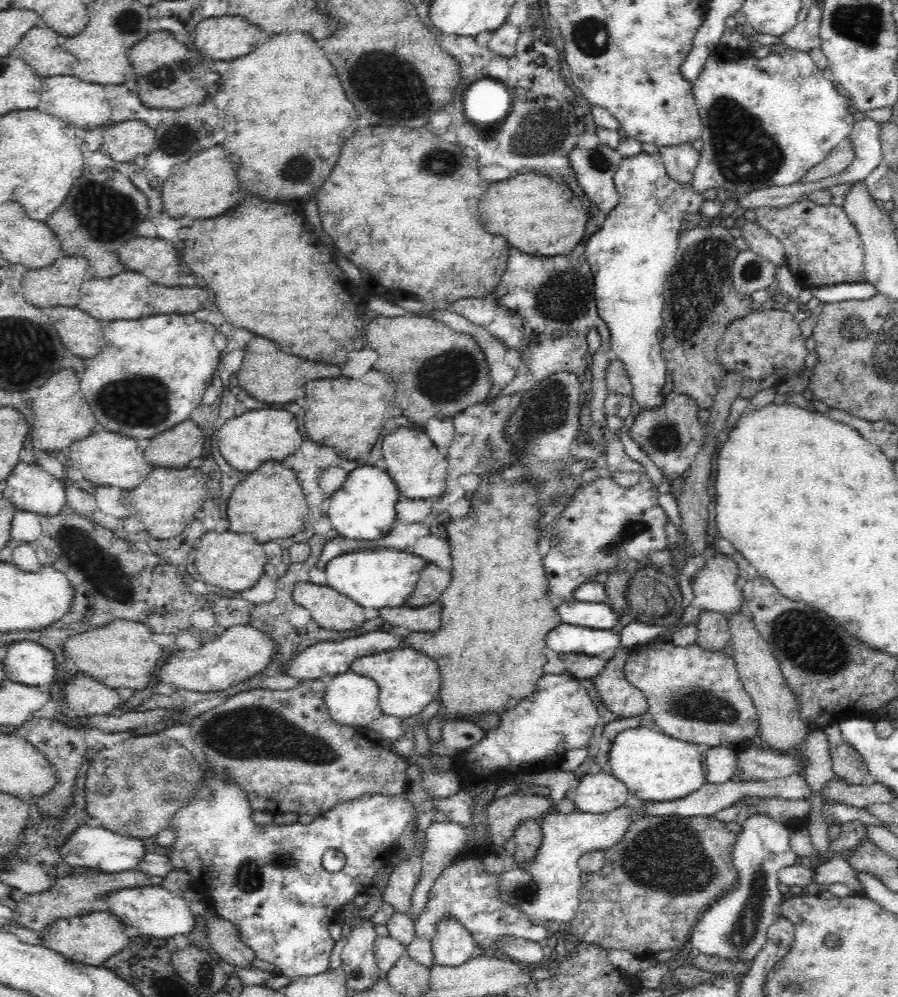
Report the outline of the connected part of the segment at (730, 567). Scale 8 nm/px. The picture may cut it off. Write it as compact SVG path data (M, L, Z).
M726 555L712 557L706 566L701 566L698 573L693 576L694 598L691 600L690 604L686 606L681 619L675 623L674 626L670 626L668 630L656 634L653 642L672 642L673 633L680 630L682 627L696 625L699 620L699 614L702 611L714 611L727 616L728 614L732 614L732 612L736 612L736 610L740 610L741 607L744 607L743 593L740 593L740 591L736 589L736 584L734 583L736 582L736 578L738 578L738 568L730 557L726 557Z

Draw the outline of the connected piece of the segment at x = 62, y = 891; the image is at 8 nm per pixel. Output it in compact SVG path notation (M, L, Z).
M138 868L122 873L105 873L95 876L83 875L62 878L52 886L52 890L44 894L30 894L24 900L15 904L15 927L26 927L36 932L44 932L48 926L52 926L58 919L67 919L75 916L86 916L98 909L104 909L108 896L120 890L132 890L147 886L162 887L164 880L160 877L148 876Z

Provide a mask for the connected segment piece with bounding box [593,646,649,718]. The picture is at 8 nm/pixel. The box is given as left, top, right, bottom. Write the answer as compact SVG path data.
M625 647L617 648L606 670L593 678L599 703L621 718L641 716L649 707L647 698L626 678L628 651Z

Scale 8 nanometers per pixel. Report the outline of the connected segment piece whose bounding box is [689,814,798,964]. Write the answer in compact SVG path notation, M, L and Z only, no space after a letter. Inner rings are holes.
M752 815L743 824L733 846L733 866L737 869L738 887L710 906L692 928L689 942L705 955L728 961L750 963L768 941L770 926L782 902L778 891L778 872L798 862L790 844L788 826L767 815Z

